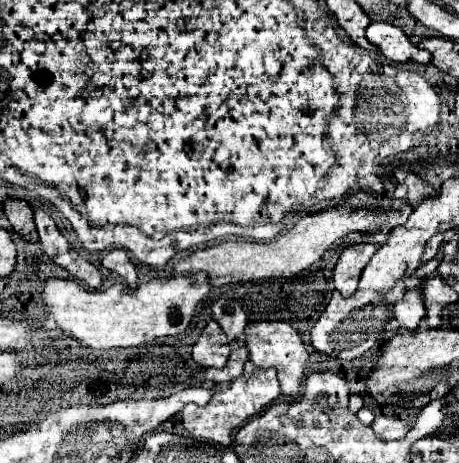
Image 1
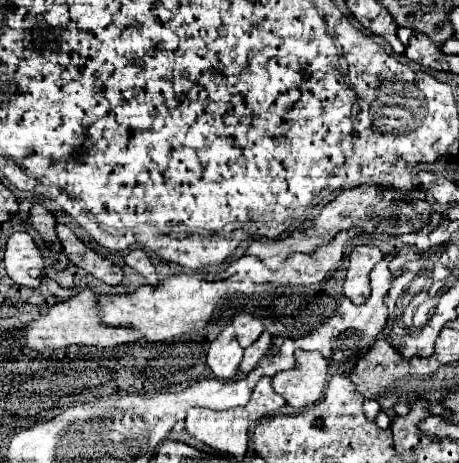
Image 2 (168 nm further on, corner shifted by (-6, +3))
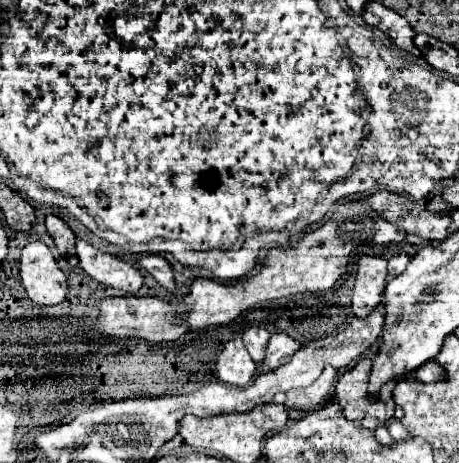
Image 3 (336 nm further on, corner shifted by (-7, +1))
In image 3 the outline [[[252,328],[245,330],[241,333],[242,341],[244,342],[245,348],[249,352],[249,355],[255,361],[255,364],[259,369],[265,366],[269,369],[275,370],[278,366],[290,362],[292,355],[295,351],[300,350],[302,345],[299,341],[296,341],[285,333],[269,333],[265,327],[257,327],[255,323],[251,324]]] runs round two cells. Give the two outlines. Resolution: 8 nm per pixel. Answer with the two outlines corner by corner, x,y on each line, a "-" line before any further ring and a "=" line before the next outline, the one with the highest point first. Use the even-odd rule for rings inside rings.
255,323
251,324
252,328
241,333
242,341
249,355
255,361
259,369
264,365
264,359
269,339
272,333
269,333
265,327
257,327
=
272,333
266,349
264,365
275,370
278,366
290,362
295,351
300,350
302,345
285,333

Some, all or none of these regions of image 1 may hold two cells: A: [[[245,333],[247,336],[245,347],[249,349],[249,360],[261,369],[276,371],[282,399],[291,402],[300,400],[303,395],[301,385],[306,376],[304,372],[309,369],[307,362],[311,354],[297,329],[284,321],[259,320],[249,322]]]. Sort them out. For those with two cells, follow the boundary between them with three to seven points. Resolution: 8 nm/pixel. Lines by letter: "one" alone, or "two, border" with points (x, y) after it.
A: one

